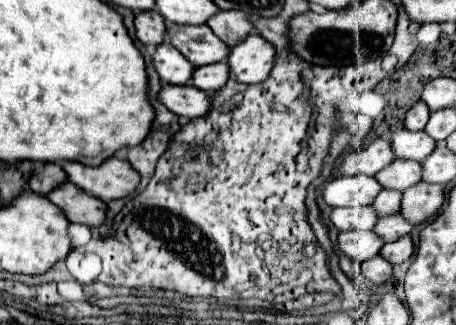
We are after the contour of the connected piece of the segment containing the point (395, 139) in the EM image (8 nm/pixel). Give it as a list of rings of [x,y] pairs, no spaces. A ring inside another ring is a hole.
[[[396,129],[390,137],[390,147],[392,147],[394,155],[400,159],[422,161],[432,153],[432,149],[436,147],[436,141],[432,137],[428,137],[424,131]]]

